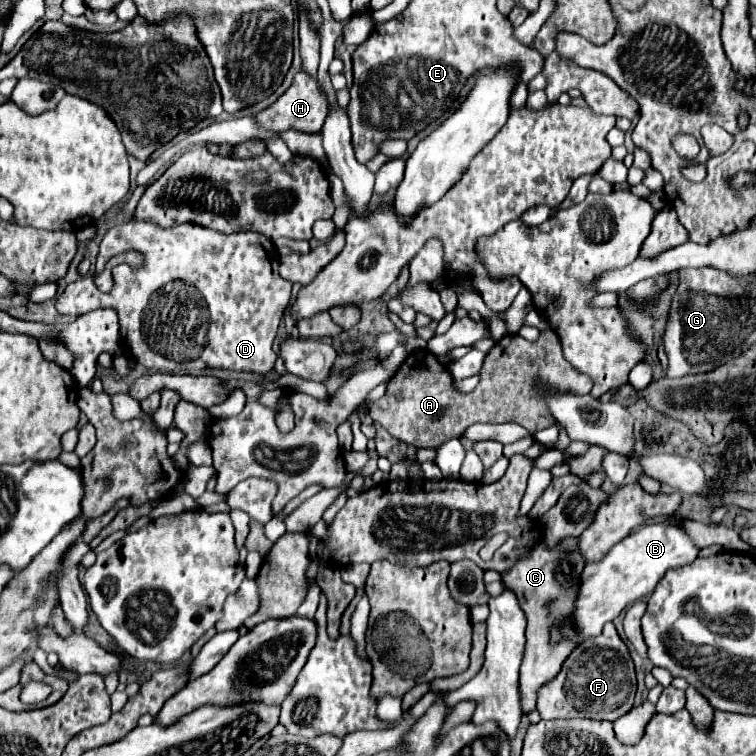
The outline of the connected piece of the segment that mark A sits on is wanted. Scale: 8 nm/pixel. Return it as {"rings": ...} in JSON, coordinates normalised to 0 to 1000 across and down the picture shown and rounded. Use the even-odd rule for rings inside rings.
{"rings":[[[729,435],[716,438],[710,451],[697,451],[681,440],[668,443],[655,456],[655,485],[649,485],[649,493],[636,493],[636,499],[642,496],[647,499],[647,509],[634,504],[628,517],[610,520],[602,515],[594,488],[570,464],[546,464],[512,509],[509,522],[491,533],[488,552],[538,589],[578,594],[597,578],[610,578],[626,560],[676,557],[694,565],[702,575],[734,562],[737,557],[729,552],[718,522],[708,515],[708,504],[721,504],[739,520],[776,522],[782,517],[782,499],[766,493],[745,472],[742,451]]]}

